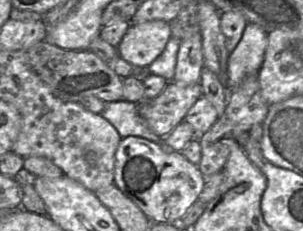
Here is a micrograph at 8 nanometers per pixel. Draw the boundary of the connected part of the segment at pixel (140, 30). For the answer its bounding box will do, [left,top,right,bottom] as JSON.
[117,20,171,67]

